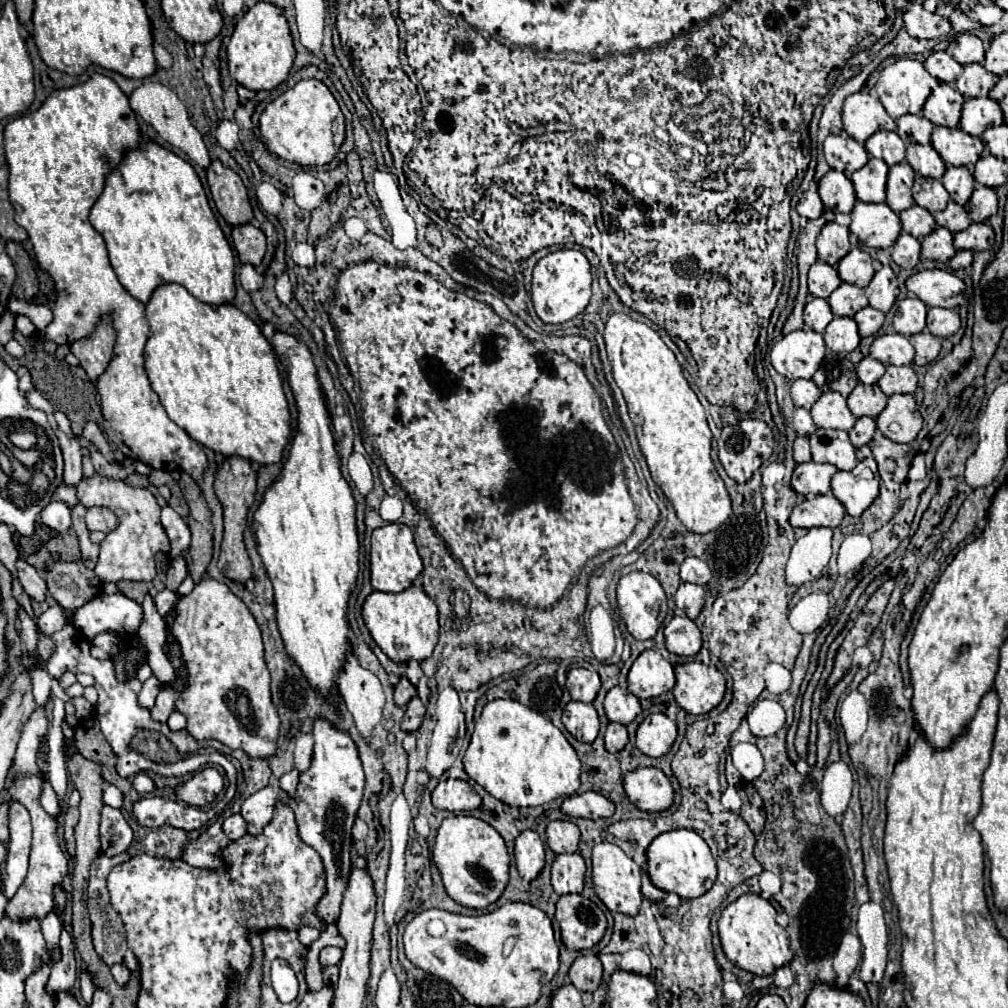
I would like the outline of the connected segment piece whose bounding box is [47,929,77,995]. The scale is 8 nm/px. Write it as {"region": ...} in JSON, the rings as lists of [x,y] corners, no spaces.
{"region":[[[67,929],[61,931],[61,941],[59,941],[59,949],[61,949],[61,959],[53,965],[51,969],[51,977],[47,983],[49,993],[57,995],[61,989],[73,989],[75,979],[77,979],[77,961],[75,961],[75,945],[71,935],[67,933]]]}

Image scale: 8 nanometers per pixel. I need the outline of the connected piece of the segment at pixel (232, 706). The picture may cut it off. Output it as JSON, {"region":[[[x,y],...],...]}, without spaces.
{"region":[[[203,577],[189,595],[177,601],[175,613],[173,633],[181,645],[189,673],[187,689],[181,693],[181,701],[177,701],[177,711],[187,717],[187,731],[195,739],[217,739],[231,749],[243,749],[249,757],[273,755],[279,737],[279,717],[269,693],[269,671],[263,659],[261,631],[247,605],[231,593],[225,583]]]}

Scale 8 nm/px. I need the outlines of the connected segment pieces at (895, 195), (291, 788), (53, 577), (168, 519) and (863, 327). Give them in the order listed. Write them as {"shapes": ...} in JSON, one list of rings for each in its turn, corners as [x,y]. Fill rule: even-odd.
{"shapes":[[[[897,163],[889,169],[889,179],[887,179],[887,205],[895,211],[901,213],[909,209],[915,201],[911,197],[911,187],[913,187],[913,169],[909,163]]],[[[291,769],[289,773],[285,773],[285,775],[279,779],[279,787],[281,787],[285,793],[289,793],[289,795],[295,793],[297,783],[299,783],[299,771],[297,771],[297,769]]],[[[53,555],[53,565],[43,573],[49,595],[65,609],[79,609],[101,591],[101,581],[83,561],[61,561]]],[[[165,505],[161,509],[161,525],[163,525],[163,529],[165,529],[165,533],[171,541],[169,555],[177,557],[179,553],[183,553],[189,547],[189,541],[191,541],[189,527],[185,525],[185,521],[169,505]]],[[[865,307],[853,319],[859,325],[859,335],[869,337],[869,335],[875,335],[881,329],[881,325],[885,321],[885,315],[881,311],[873,309],[873,307]]]]}

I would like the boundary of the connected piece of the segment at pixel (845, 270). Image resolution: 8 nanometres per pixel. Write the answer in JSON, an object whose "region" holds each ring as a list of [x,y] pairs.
{"region":[[[859,247],[851,249],[837,265],[837,273],[845,283],[857,285],[857,287],[867,287],[869,281],[873,279],[873,265],[871,265],[871,255],[867,251],[861,251]]]}

